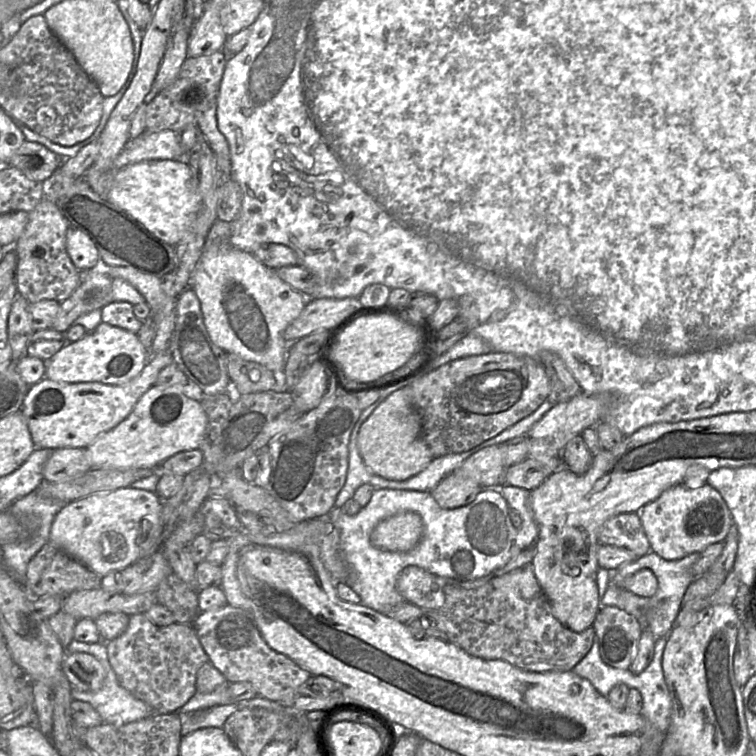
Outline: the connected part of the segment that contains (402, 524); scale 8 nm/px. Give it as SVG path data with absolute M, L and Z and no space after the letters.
M401 512L379 522L370 535L370 542L381 550L407 552L417 545L423 531L424 524L417 513Z

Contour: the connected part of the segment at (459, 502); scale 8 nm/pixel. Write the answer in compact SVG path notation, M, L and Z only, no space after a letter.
M456 469L430 493L443 509L454 509L471 503L483 488L471 477Z

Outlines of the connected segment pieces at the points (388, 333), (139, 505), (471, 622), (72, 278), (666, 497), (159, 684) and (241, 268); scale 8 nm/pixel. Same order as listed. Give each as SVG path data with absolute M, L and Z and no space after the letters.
M389 315L359 317L332 339L325 359L337 367L350 382L371 381L403 366L418 345L417 331Z
M131 486L66 503L51 526L49 543L100 577L122 570L162 546L163 501L156 492Z
M531 563L495 577L479 588L464 589L460 586L447 585L444 593L445 602L439 609L425 610L404 601L395 607L390 615L403 623L424 614L433 616L439 628L445 633L446 641L459 646L468 654L485 660L501 659L531 672L570 671L589 652L595 640L595 631L592 626L583 632L574 632L564 627L554 617Z
M48 193L28 212L28 222L14 249L18 257L15 273L18 294L29 303L42 300L61 303L79 286L83 273L74 266L66 251L66 231L69 226L69 221Z
M677 484L646 504L639 516L651 551L665 560L678 560L691 553L700 553L709 545L724 542L734 524L724 499L708 484L696 489Z
M146 613L131 615L126 631L106 642L106 647L120 685L148 704L155 714L177 713L196 693L198 669L209 661L192 625L157 626Z
M205 244L199 262L190 278L188 288L197 295L207 332L218 347L226 353L257 362L274 374L284 371L288 343L283 337L286 328L300 315L308 298L283 281L275 272L256 259L253 253L226 244Z

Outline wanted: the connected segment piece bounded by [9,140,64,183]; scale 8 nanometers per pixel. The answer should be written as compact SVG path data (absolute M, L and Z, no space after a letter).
M25 140L12 156L9 166L19 169L30 179L46 183L63 160L46 146Z

